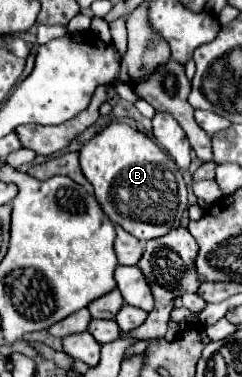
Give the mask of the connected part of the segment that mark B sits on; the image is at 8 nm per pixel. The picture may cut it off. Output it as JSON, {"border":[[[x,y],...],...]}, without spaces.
{"border":[[[113,121],[105,130],[95,134],[79,152],[81,170],[95,190],[95,198],[113,224],[119,224],[129,234],[147,242],[151,238],[165,236],[169,230],[179,228],[181,216],[187,210],[185,180],[169,154],[165,154],[149,136],[123,122]]]}

